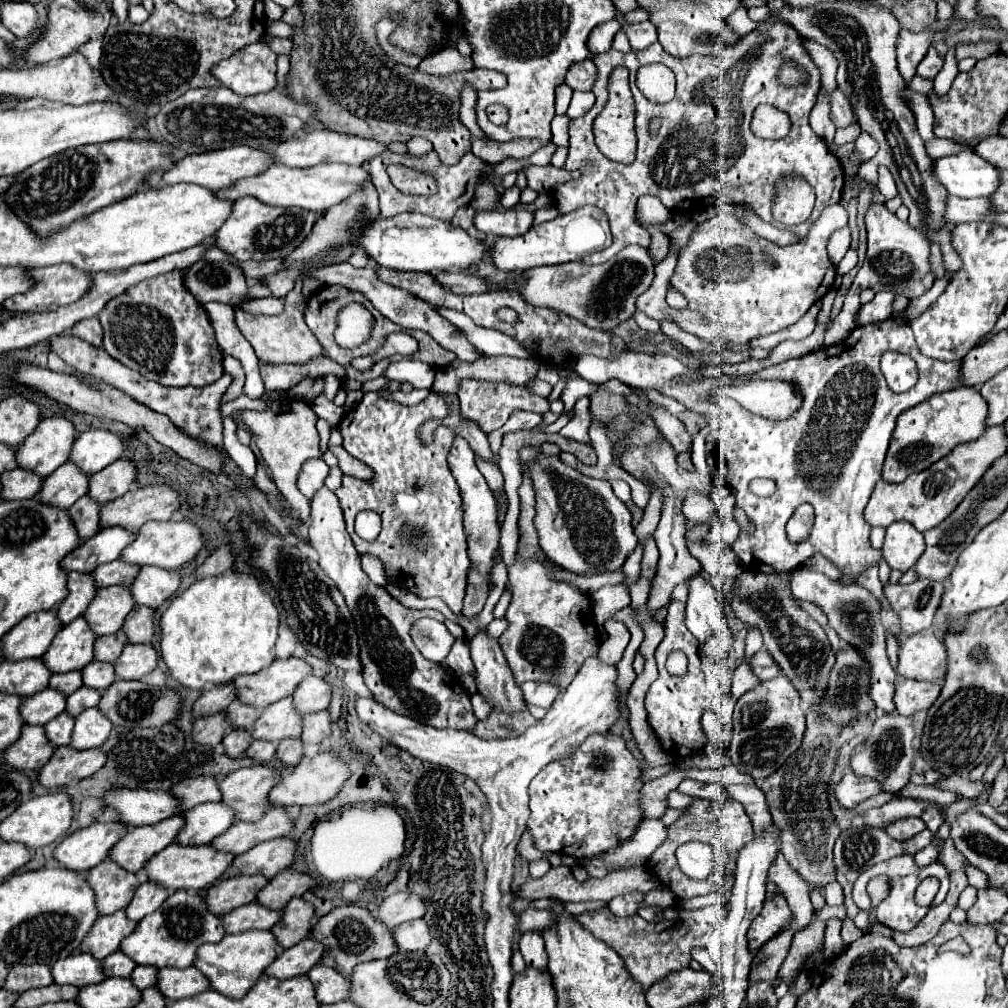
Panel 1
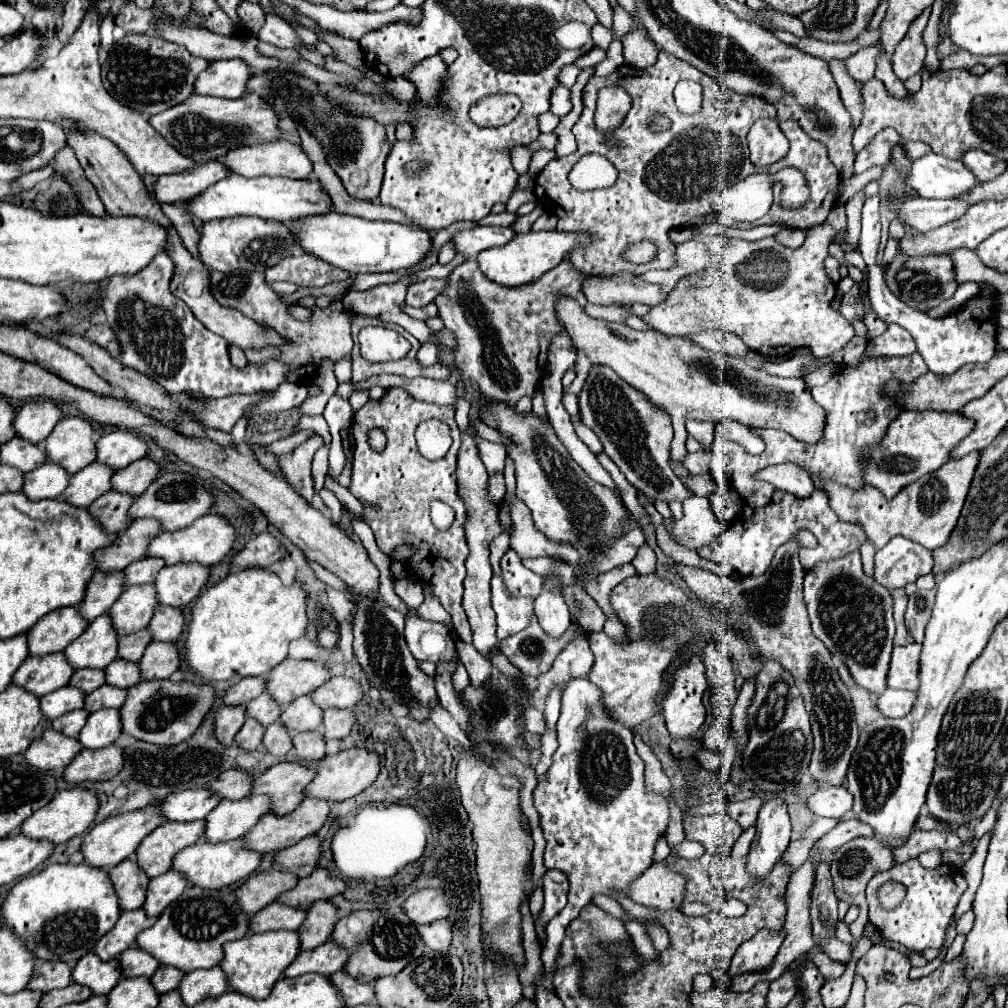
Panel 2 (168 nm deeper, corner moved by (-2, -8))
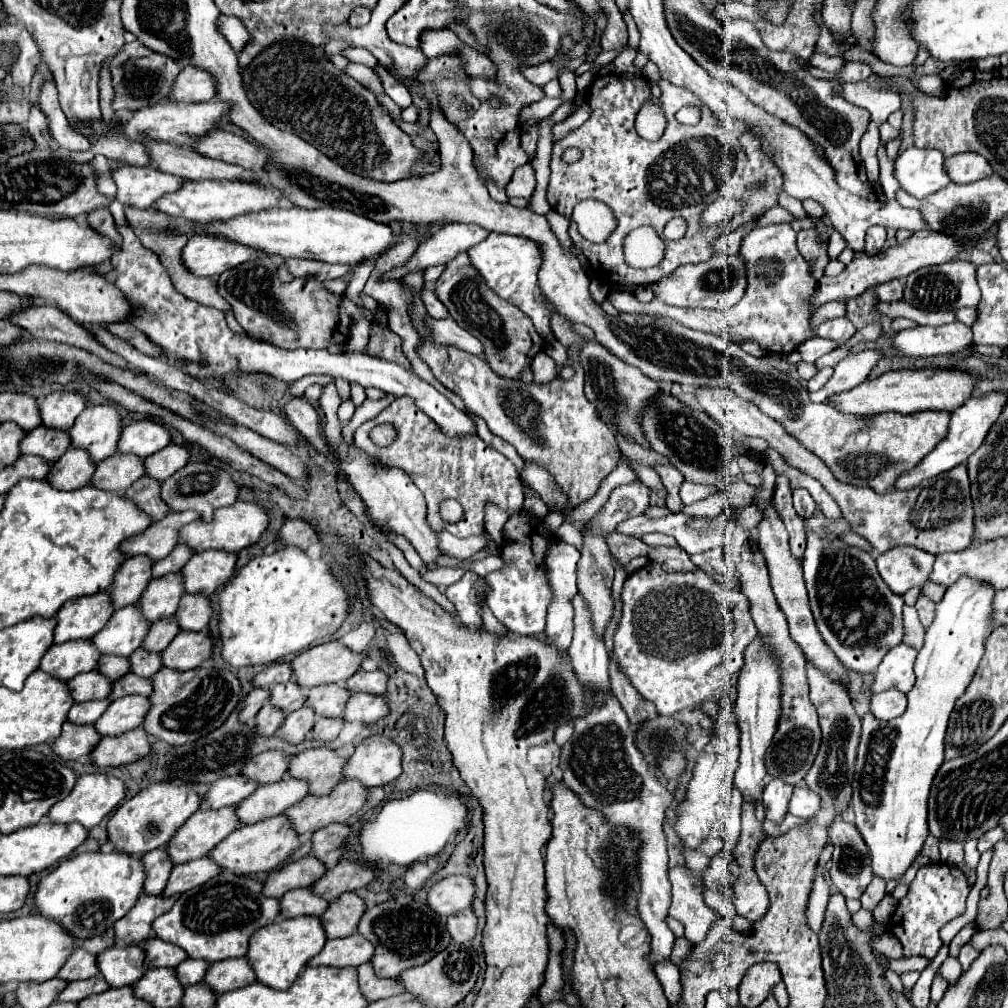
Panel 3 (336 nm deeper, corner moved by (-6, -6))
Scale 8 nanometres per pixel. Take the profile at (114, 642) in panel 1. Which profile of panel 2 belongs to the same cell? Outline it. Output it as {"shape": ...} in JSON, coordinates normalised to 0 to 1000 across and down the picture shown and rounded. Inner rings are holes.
{"shape":[[[141,624],[137,628],[119,632],[119,640],[117,640],[117,654],[125,654],[125,656],[139,656],[145,640],[149,638],[149,628],[147,624]]]}

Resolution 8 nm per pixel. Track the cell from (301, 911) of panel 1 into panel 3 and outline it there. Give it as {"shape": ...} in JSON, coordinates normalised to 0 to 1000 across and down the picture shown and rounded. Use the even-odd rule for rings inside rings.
{"shape":[[[353,886],[337,888],[335,894],[327,898],[327,902],[319,908],[321,922],[327,932],[331,930],[345,930],[353,926],[355,914],[361,908],[361,892]]]}

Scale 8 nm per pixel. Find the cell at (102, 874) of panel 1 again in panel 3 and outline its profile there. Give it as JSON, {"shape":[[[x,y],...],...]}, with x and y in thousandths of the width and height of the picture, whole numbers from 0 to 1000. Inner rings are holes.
{"shape":[[[155,842],[147,844],[143,850],[143,860],[145,860],[145,874],[143,874],[143,886],[149,888],[159,888],[167,876],[167,868],[173,860],[169,848],[165,842]]]}

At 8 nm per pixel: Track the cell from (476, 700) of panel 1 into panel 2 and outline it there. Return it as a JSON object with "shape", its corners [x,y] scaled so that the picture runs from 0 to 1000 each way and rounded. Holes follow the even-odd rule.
{"shape":[[[452,636],[452,642],[454,642],[454,650],[456,650],[456,656],[460,658],[464,670],[466,670],[466,676],[468,676],[468,682],[476,684],[480,682],[484,676],[486,676],[486,670],[488,670],[488,660],[482,652],[478,652],[472,644],[468,644],[468,640],[460,638],[460,636]]]}

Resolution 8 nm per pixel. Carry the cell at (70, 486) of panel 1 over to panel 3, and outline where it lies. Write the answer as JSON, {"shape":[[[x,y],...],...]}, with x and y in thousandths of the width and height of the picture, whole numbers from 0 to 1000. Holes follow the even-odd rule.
{"shape":[[[113,449],[95,461],[91,481],[103,487],[123,489],[135,475],[143,473],[143,455],[131,449]]]}

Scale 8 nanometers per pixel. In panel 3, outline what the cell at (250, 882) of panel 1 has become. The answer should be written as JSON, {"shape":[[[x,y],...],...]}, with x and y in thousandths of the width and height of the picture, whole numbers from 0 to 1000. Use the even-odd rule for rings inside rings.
{"shape":[[[300,850],[298,854],[286,856],[280,862],[266,868],[262,876],[262,888],[278,892],[284,884],[296,880],[308,880],[323,866],[323,858],[313,850]]]}

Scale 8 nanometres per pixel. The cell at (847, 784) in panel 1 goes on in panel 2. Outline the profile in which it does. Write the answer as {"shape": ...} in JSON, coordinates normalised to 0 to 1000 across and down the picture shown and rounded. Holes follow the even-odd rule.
{"shape":[[[837,779],[819,781],[802,793],[804,805],[812,811],[835,811],[845,803],[845,787]]]}

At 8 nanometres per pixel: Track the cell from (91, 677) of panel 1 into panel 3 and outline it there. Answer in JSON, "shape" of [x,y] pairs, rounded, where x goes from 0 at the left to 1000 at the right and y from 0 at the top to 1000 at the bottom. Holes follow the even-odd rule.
{"shape":[[[139,642],[129,650],[129,658],[131,658],[131,668],[151,672],[155,666],[161,664],[161,648],[151,648]]]}

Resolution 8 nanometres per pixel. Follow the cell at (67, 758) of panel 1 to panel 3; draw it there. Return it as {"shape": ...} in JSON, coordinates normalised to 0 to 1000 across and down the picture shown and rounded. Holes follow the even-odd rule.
{"shape":[[[137,721],[115,731],[101,731],[97,741],[91,745],[91,757],[97,761],[117,761],[137,755],[149,747],[147,727]]]}

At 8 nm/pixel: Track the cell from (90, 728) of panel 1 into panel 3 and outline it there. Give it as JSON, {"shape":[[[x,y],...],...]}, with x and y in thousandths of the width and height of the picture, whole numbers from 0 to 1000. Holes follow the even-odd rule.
{"shape":[[[125,689],[109,697],[107,705],[95,715],[95,723],[99,729],[121,729],[129,723],[135,723],[143,717],[143,709],[147,707],[147,691]]]}

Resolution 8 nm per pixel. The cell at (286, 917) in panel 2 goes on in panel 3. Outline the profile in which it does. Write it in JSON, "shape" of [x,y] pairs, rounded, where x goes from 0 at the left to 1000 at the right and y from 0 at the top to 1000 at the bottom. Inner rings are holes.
{"shape":[[[308,880],[304,882],[290,882],[278,892],[278,910],[280,912],[290,912],[296,908],[319,908],[325,902],[325,894],[313,888]]]}

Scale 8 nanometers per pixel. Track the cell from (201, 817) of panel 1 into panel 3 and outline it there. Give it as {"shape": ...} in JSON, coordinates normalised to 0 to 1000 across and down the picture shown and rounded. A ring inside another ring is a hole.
{"shape":[[[278,773],[268,779],[258,779],[246,793],[236,797],[234,809],[238,816],[256,816],[266,811],[282,807],[306,789],[306,775],[302,773]]]}

